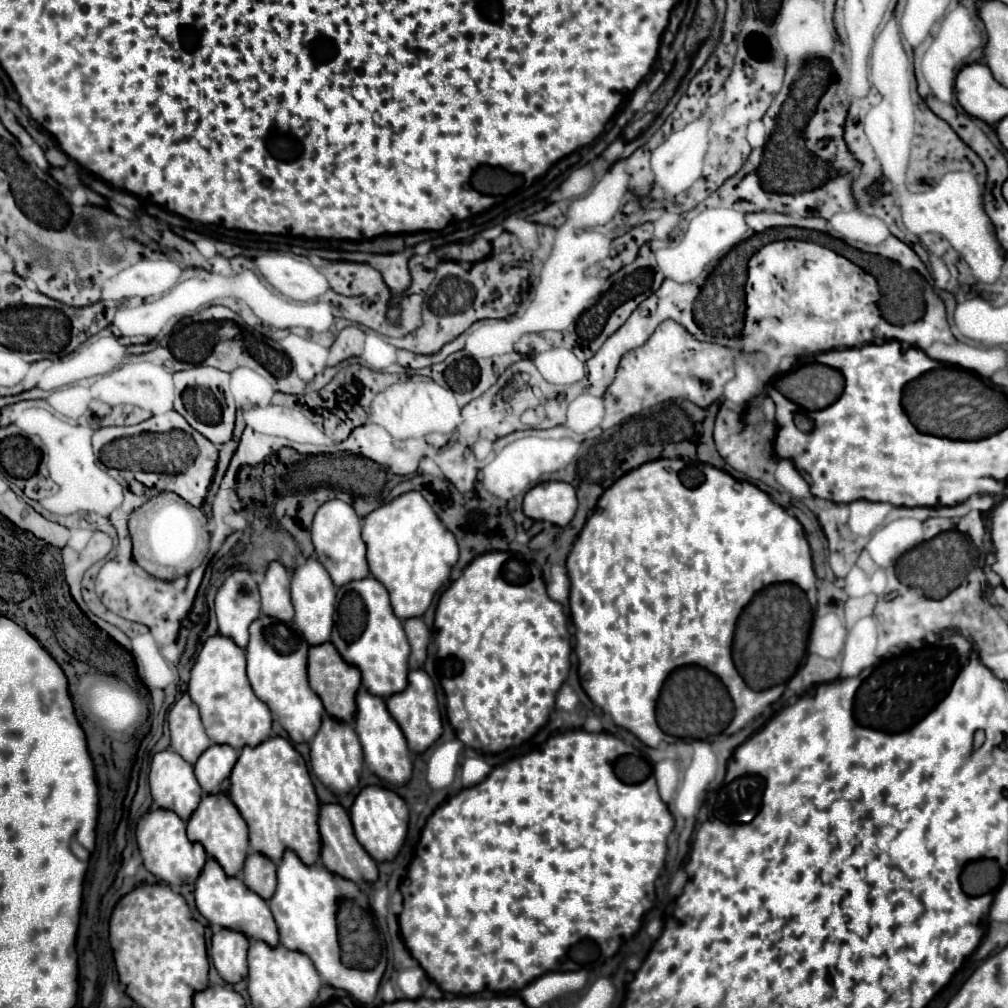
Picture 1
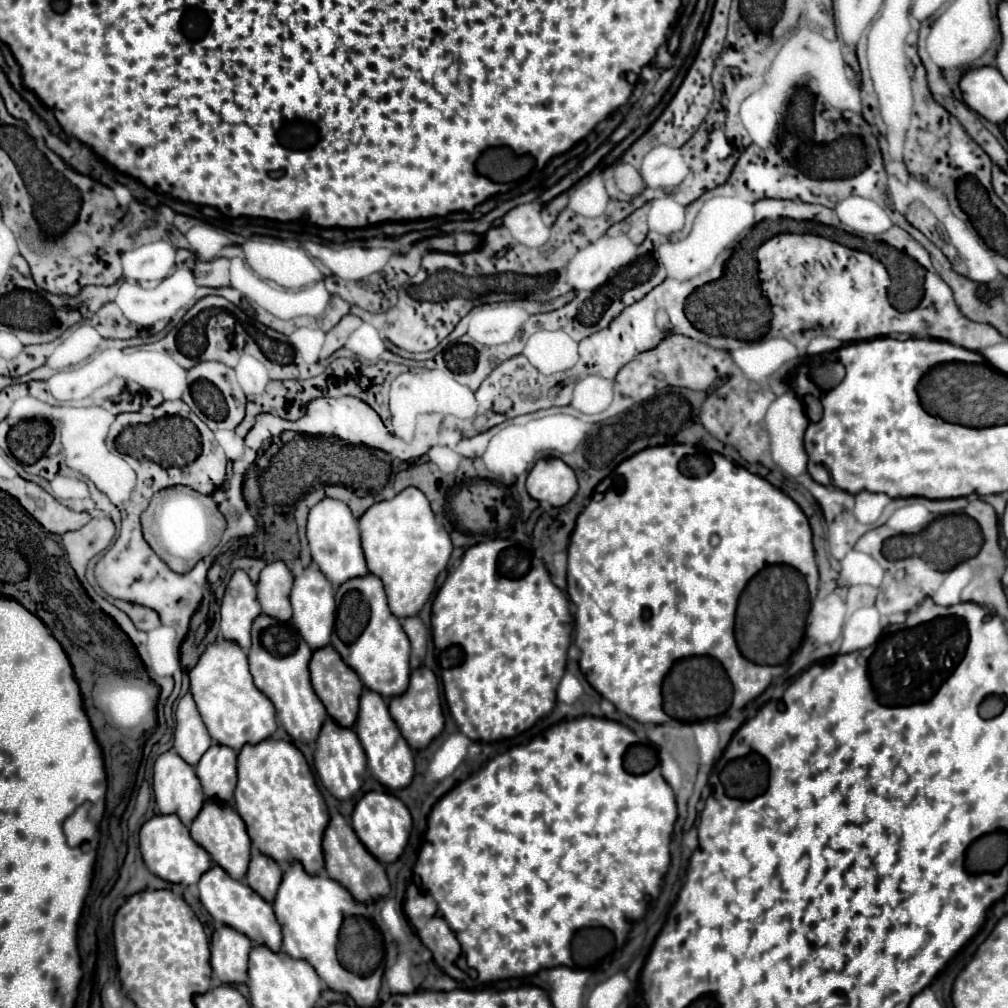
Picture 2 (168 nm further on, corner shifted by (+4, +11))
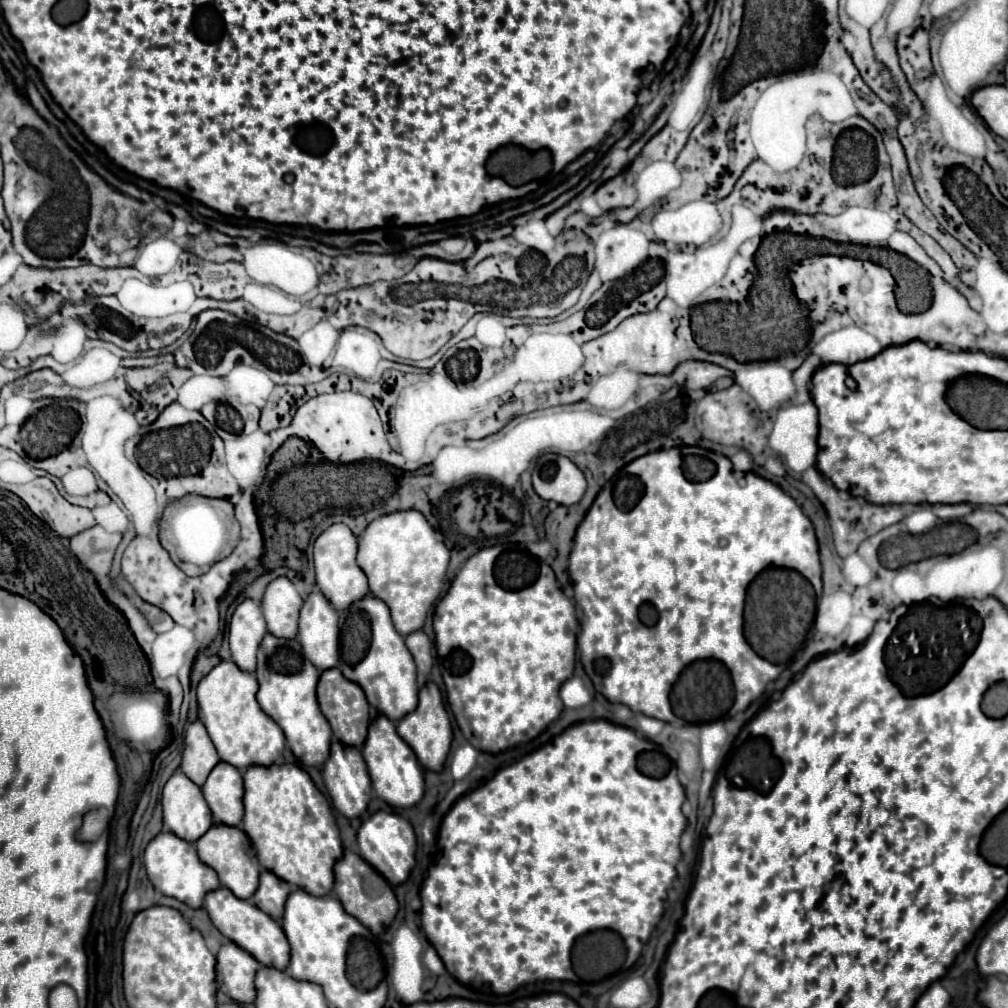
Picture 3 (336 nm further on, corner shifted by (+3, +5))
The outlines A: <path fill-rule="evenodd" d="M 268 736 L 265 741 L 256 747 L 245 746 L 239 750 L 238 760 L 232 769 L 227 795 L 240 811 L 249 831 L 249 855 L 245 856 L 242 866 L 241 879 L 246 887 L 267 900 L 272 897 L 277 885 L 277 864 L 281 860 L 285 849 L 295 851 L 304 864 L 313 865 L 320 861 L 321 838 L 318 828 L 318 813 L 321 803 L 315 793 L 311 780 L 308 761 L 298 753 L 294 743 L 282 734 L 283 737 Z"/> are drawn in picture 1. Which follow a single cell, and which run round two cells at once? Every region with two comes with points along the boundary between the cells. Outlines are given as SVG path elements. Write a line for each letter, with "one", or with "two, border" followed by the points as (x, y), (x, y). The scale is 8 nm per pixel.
A: two, border (250, 851), (259, 851), (276, 864)

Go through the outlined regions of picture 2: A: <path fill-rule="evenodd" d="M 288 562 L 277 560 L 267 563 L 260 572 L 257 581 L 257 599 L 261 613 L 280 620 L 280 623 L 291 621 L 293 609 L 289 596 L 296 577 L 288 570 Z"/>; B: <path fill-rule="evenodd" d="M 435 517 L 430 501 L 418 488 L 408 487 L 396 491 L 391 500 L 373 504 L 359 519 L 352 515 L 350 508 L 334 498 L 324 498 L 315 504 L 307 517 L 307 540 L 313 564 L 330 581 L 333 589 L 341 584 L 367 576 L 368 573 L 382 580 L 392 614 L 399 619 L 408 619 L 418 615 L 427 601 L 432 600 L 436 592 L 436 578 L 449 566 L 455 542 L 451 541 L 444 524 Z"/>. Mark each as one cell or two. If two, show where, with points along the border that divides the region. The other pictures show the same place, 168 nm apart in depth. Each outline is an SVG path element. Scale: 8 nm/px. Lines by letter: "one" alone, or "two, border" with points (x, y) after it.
A: one
B: two, border (358, 519), (360, 547), (369, 572)

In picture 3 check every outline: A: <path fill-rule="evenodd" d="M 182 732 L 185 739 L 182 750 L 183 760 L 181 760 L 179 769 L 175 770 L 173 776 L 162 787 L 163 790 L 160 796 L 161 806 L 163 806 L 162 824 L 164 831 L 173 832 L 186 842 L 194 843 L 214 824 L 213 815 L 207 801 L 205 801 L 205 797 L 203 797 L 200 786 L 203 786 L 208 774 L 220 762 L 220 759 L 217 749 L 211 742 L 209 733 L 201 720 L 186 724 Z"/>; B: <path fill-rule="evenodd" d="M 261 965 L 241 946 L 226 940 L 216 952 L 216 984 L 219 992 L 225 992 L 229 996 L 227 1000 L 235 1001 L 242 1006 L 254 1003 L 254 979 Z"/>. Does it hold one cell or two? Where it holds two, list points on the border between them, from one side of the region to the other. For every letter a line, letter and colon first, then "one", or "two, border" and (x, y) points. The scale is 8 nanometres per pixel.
A: two, border (179, 768), (186, 777), (199, 787)
B: one

